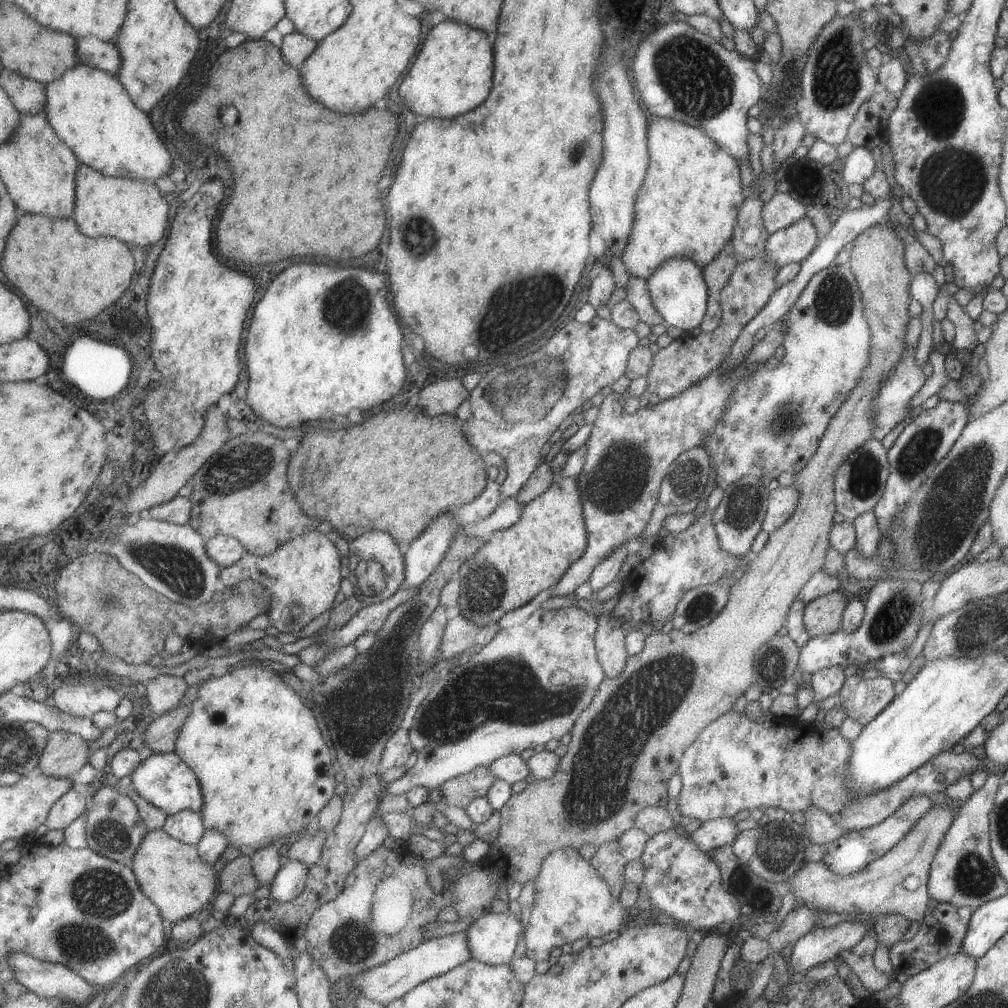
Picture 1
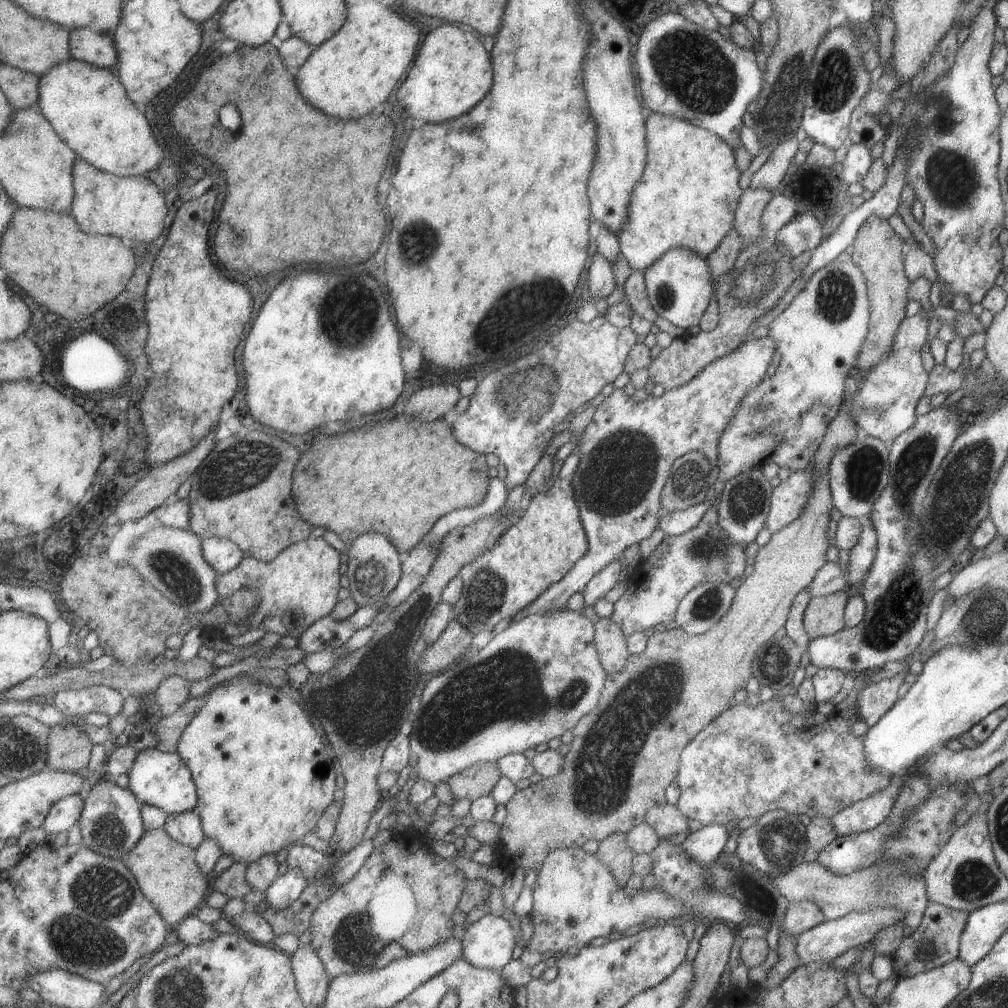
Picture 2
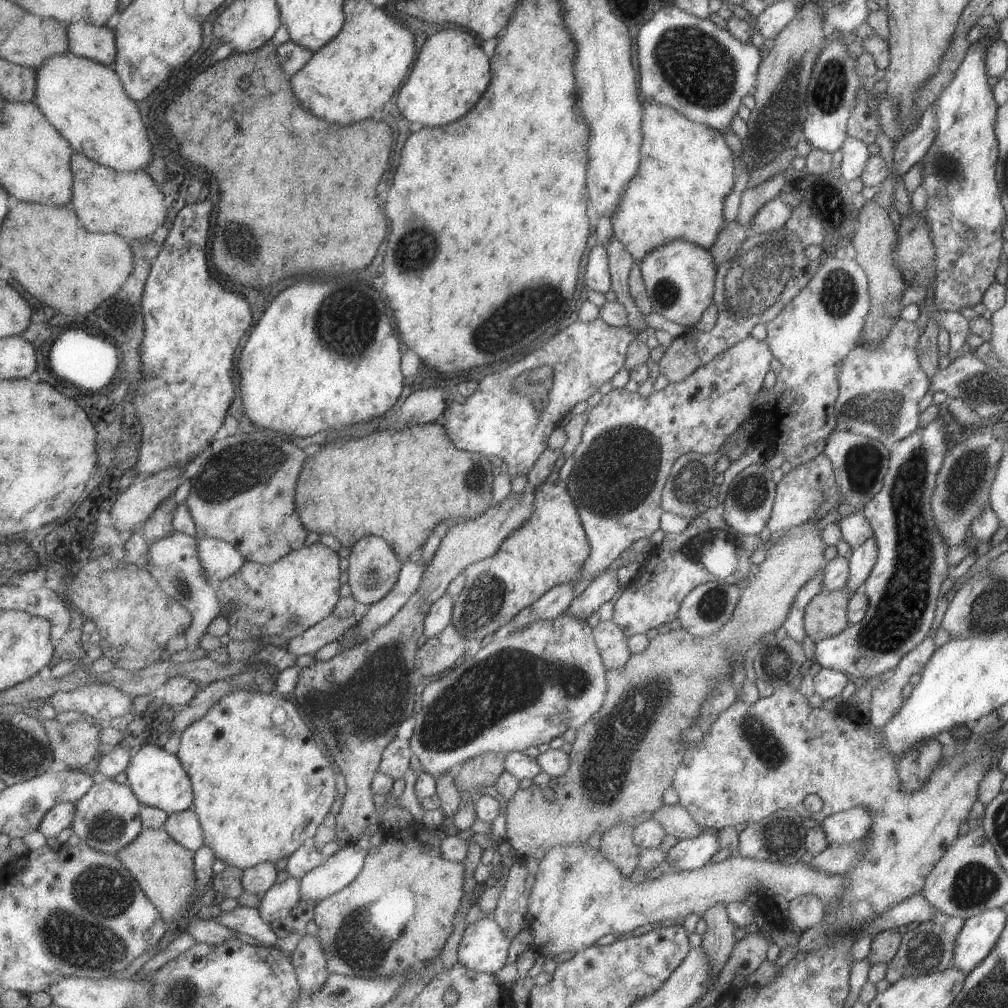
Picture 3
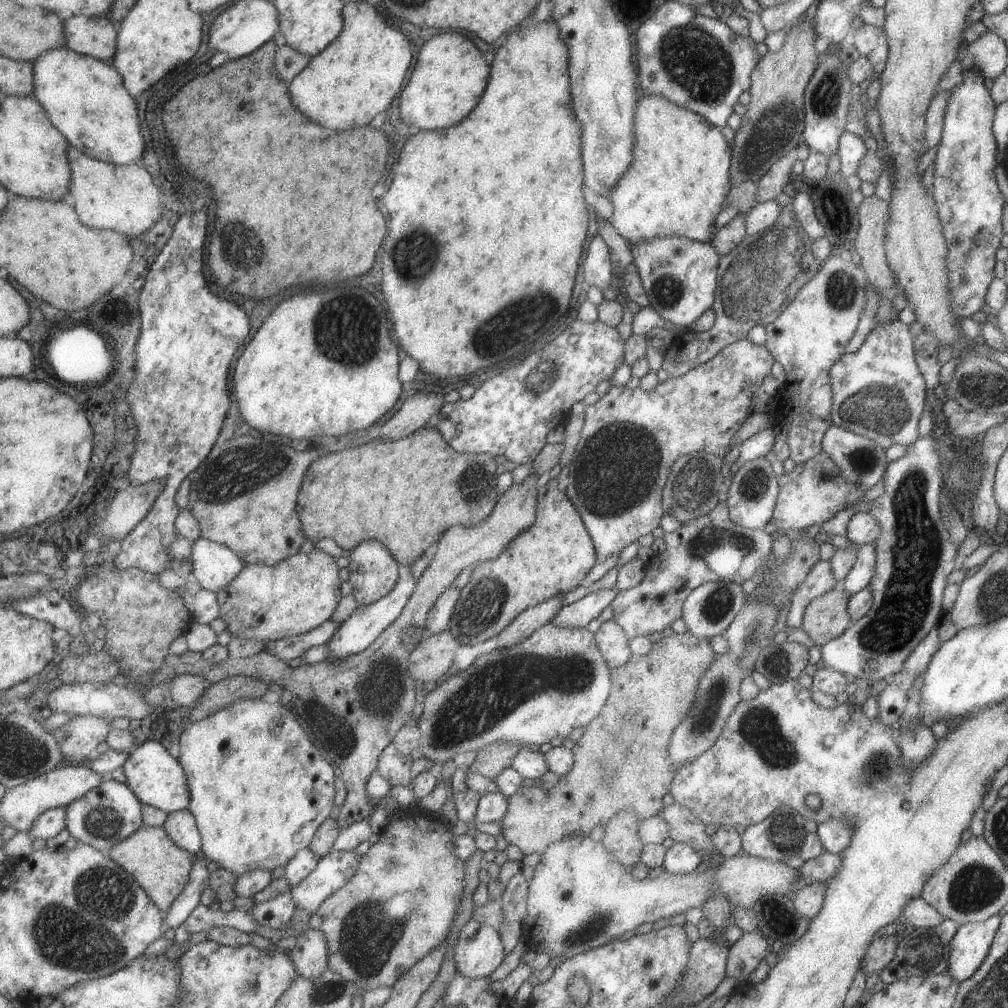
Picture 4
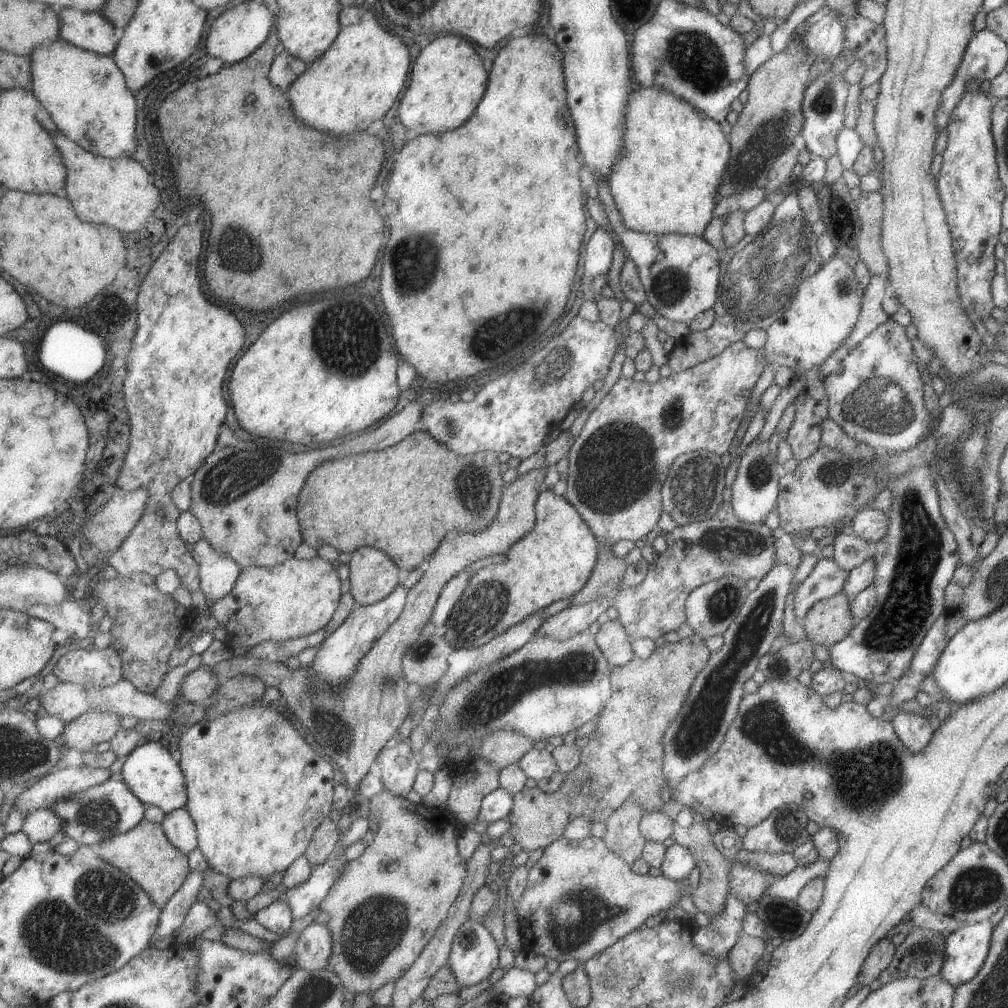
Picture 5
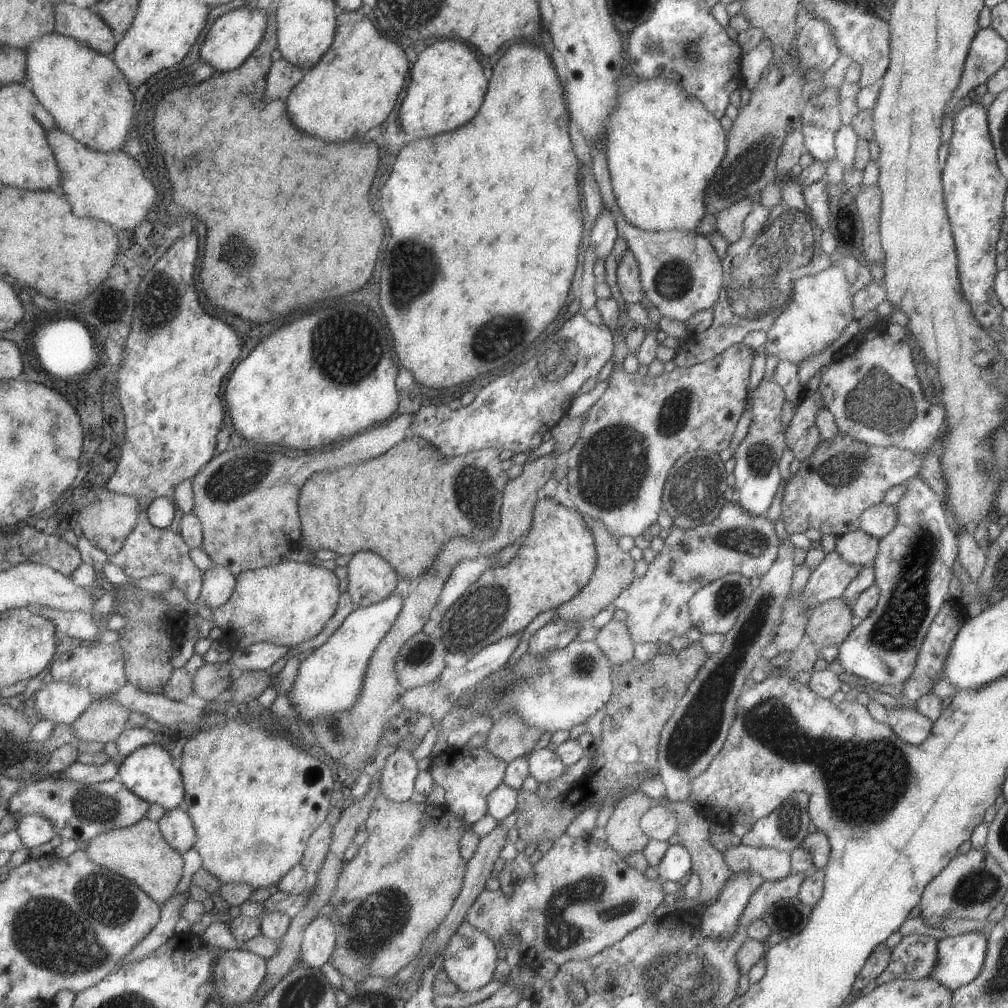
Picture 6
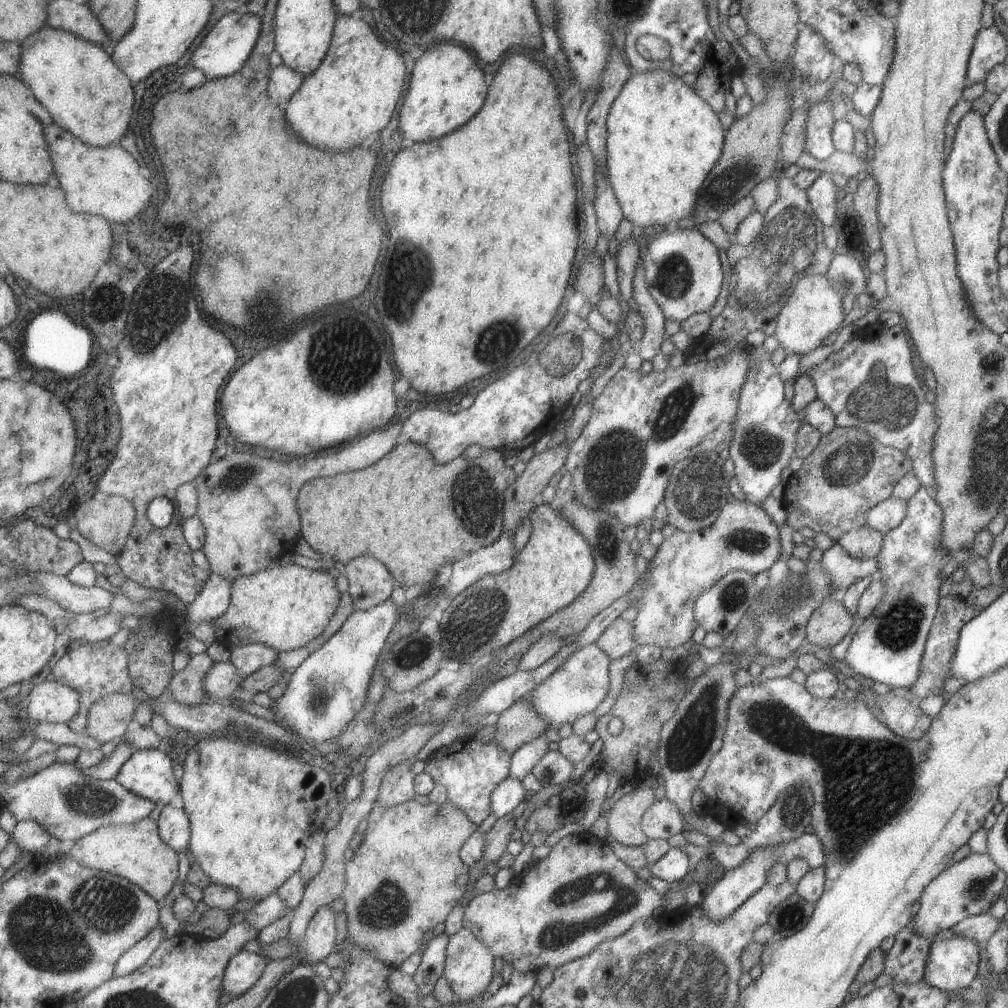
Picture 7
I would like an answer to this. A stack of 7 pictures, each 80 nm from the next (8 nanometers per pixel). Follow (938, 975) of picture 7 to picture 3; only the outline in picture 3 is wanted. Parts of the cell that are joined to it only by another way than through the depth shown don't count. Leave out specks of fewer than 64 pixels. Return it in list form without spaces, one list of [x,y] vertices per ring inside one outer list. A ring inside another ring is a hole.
[[[991,909],[965,919],[954,940],[952,965],[965,975],[971,972],[996,944],[1006,916],[1001,909]]]

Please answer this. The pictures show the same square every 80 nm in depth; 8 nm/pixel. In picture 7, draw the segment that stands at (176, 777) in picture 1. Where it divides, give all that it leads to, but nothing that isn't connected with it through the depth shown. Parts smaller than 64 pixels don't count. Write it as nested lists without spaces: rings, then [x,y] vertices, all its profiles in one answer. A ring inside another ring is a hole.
[[[141,749],[123,765],[116,776],[125,788],[156,803],[180,803],[181,784],[175,778],[174,758],[161,749]]]

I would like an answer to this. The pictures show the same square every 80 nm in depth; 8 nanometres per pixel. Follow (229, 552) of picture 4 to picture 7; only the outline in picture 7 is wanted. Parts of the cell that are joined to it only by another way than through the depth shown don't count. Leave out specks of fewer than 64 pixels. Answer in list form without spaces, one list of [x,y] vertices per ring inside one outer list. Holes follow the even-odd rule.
[[[213,574],[198,595],[198,599],[187,605],[186,618],[194,625],[213,622],[226,614],[232,603],[232,582],[221,575]]]

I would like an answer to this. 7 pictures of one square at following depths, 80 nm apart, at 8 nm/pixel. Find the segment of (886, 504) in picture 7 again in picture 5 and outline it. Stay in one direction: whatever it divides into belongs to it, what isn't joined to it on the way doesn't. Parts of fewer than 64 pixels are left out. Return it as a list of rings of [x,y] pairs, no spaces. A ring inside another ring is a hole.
[[[863,508],[852,518],[851,528],[859,538],[876,543],[885,536],[888,516],[885,510]]]

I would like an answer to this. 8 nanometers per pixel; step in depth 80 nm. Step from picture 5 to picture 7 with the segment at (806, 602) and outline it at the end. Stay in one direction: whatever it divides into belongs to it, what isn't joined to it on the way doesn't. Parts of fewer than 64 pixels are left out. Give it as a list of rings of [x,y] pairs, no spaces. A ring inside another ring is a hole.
[[[836,542],[822,552],[820,563],[830,576],[834,592],[842,593],[862,578],[878,576],[876,557],[865,560],[850,557]]]

